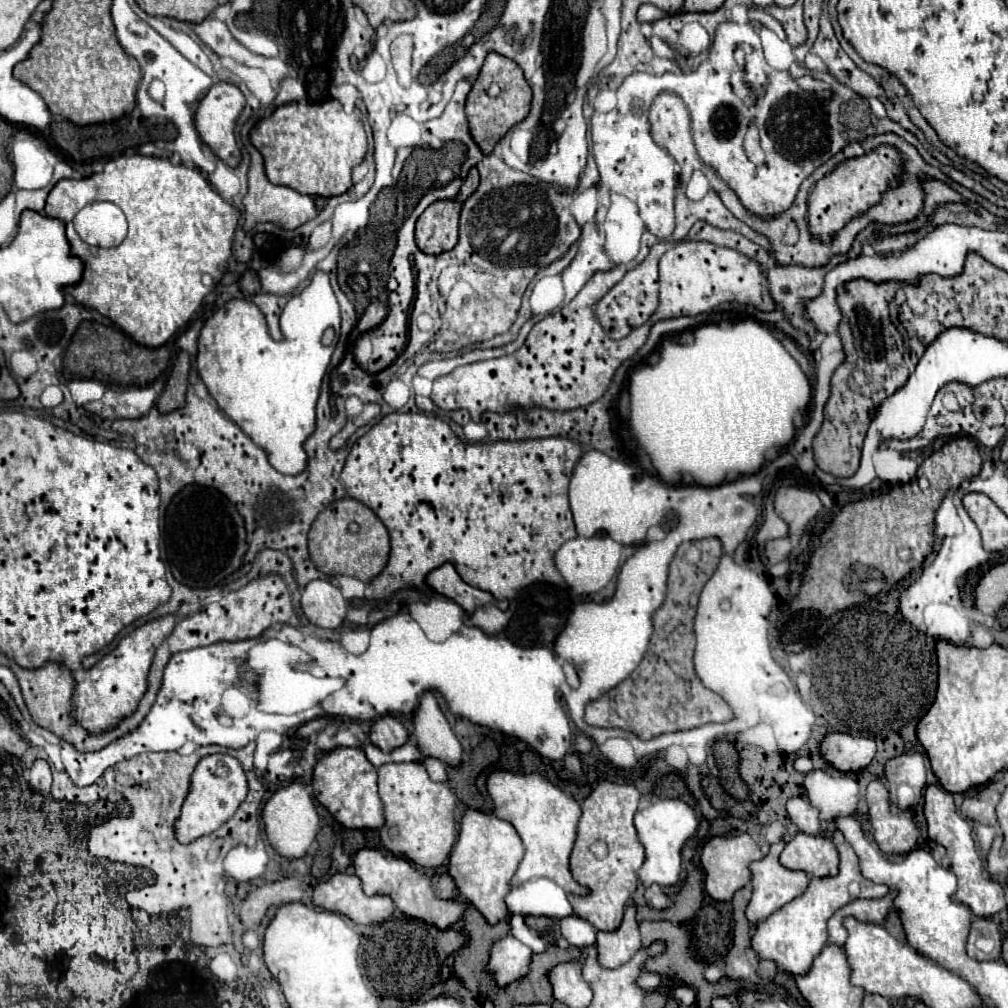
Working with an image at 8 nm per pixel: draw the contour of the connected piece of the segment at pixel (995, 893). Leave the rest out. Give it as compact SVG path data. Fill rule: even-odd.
M927 785L925 791L925 819L927 819L927 827L929 827L929 839L943 845L945 847L945 857L943 857L943 867L949 869L951 873L955 873L957 877L957 891L953 895L953 901L957 903L965 903L971 907L971 911L977 917L989 917L999 913L1001 909L1005 909L1005 895L1003 895L1003 887L995 881L989 881L983 875L983 867L981 867L981 859L977 855L973 837L971 837L971 827L969 823L957 813L955 803L953 803L953 795L945 789L941 789L939 785Z

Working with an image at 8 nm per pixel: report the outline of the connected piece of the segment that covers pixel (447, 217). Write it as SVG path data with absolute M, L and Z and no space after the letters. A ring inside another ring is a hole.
M463 183L455 201L437 201L429 205L417 219L415 239L423 253L439 255L457 243L459 211L463 201L477 189L479 183Z

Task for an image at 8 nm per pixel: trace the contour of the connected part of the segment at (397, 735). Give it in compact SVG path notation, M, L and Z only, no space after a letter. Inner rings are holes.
M393 715L381 717L379 721L375 721L375 725L371 729L371 743L375 747L379 747L383 753L391 753L393 749L405 745L407 737L409 737L407 729Z

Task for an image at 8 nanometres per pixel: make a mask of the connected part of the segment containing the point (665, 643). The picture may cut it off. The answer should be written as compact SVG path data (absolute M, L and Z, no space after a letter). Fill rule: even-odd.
M717 537L679 545L677 555L669 567L667 599L653 617L655 631L653 631L649 649L643 661L639 663L639 667L625 681L609 689L597 701L587 703L585 721L589 725L621 727L637 733L641 739L651 739L661 733L693 729L711 721L727 723L733 719L729 705L697 679L697 673L693 667L695 609L697 609L699 593L703 585L709 581L709 577L713 575L713 571L717 569L721 555L723 555L723 547ZM693 545L701 553L697 563L687 561L687 549L693 549Z

